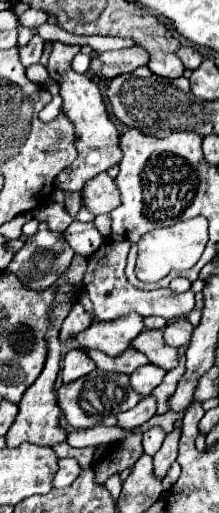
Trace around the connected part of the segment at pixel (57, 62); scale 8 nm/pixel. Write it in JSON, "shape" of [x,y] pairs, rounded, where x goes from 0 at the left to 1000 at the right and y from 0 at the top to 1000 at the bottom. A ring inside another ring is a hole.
{"shape":[[[247,82],[247,97],[237,97],[228,121],[219,121],[228,148],[274,164],[274,187],[292,191],[292,203],[283,203],[292,222],[347,246],[356,308],[292,335],[274,335],[265,347],[256,347],[256,366],[320,370],[320,374],[365,374],[365,366],[384,363],[393,351],[411,351],[420,343],[438,343],[457,335],[484,335],[493,327],[530,324],[557,308],[548,257],[530,253],[530,246],[493,230],[484,203],[466,195],[447,164],[420,160],[420,152],[402,152],[393,144],[356,144],[320,133],[320,117],[356,105],[356,97],[365,97],[356,90],[311,90],[311,86],[283,86],[283,82]]]}

